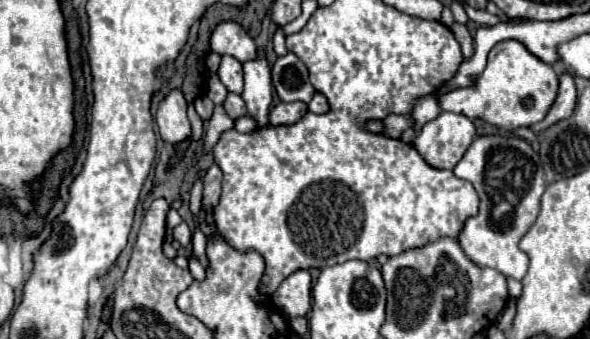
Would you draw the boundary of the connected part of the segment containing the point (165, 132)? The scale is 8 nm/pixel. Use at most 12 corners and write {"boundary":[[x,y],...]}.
{"boundary":[[179,89],[161,101],[155,121],[171,145],[189,139],[187,101]]}

